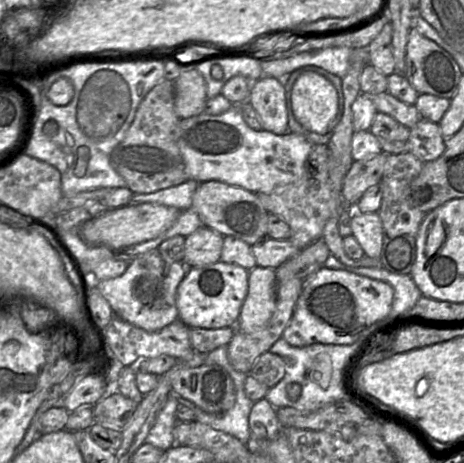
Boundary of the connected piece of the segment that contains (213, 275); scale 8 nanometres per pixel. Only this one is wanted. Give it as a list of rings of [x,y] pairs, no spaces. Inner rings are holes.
[[[223,261],[202,267],[188,268],[176,294],[179,319],[189,328],[235,327],[248,294],[248,278],[248,270]]]

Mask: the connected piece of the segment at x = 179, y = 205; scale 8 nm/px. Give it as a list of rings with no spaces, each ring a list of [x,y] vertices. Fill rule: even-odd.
[[[187,180],[177,186],[162,189],[154,193],[133,194],[128,205],[155,203],[185,211],[192,207],[193,196],[199,184],[195,180]]]

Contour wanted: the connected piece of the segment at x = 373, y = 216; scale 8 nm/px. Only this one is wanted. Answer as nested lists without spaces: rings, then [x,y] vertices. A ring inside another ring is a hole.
[[[354,212],[351,218],[352,235],[357,239],[364,253],[373,258],[381,256],[383,227],[378,212]]]

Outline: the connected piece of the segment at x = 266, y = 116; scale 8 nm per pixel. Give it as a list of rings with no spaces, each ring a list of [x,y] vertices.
[[[262,76],[252,82],[249,103],[259,116],[263,130],[276,135],[289,132],[285,88],[277,78]]]

